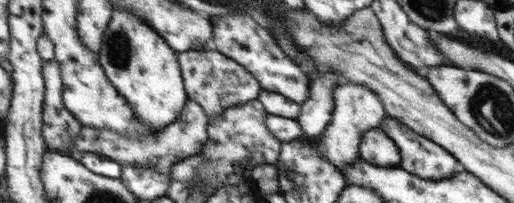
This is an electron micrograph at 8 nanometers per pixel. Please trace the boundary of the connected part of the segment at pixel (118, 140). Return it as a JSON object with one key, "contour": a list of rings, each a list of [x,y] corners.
{"contour":[[[188,100],[186,114],[182,114],[182,118],[177,119],[178,122],[174,121],[174,126],[170,126],[170,130],[161,130],[156,138],[126,138],[126,136],[118,135],[110,130],[96,130],[83,126],[80,134],[76,136],[71,150],[62,153],[70,154],[70,156],[79,159],[86,152],[96,153],[107,156],[122,166],[144,166],[170,175],[173,165],[176,165],[183,158],[200,154],[209,141],[210,118],[206,115],[201,104]]]}

